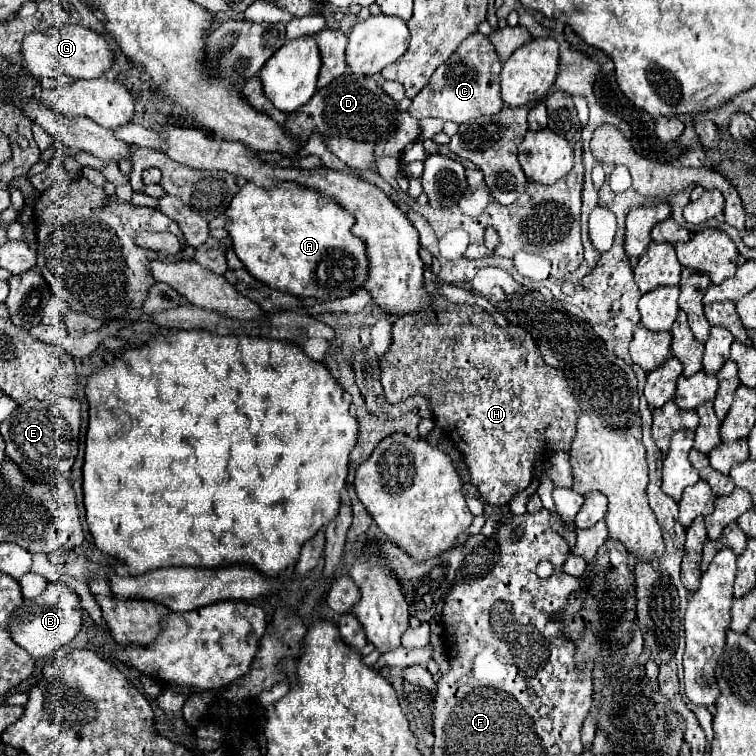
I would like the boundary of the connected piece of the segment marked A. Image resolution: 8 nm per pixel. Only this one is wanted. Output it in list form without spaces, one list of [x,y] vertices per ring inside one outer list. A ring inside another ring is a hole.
[[[246,183],[232,199],[226,215],[226,231],[230,233],[236,255],[250,271],[250,275],[254,275],[270,289],[286,291],[296,297],[332,301],[352,295],[354,289],[362,289],[364,281],[368,279],[366,245],[350,231],[354,225],[354,217],[340,205],[334,205],[334,201],[322,201],[322,197],[318,197],[318,193],[314,193],[312,189],[294,189],[294,183],[282,183],[274,189],[262,189],[254,183]]]

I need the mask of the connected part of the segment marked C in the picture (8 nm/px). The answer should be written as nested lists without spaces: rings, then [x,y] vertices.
[[[474,33],[452,53],[452,57],[448,57],[444,65],[438,65],[426,89],[422,89],[412,99],[408,113],[414,119],[438,117],[442,121],[452,121],[452,123],[466,123],[474,117],[494,115],[504,107],[502,99],[498,99],[500,69],[502,69],[502,63],[492,43],[482,33]]]

